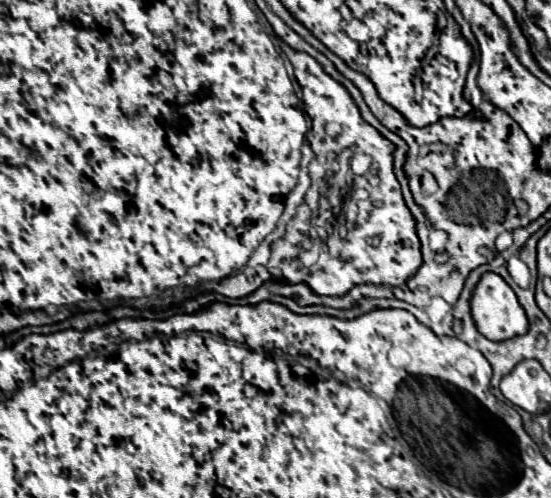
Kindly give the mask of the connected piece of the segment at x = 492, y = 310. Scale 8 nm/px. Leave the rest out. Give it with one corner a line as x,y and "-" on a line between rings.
488,272
480,278
474,296
470,300
470,308
472,308
472,318
478,326
478,330
494,342
502,342
502,340
510,340
514,336
522,336
528,332
528,318
524,308
520,306
514,290
494,272

